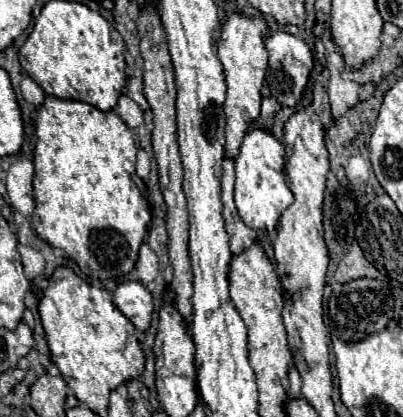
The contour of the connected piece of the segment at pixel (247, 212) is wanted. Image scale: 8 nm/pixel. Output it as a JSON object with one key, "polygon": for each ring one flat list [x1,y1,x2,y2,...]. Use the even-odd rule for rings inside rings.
{"polygon":[[267,130,247,132,239,158,235,160,235,204,241,220,253,230,275,230,281,212,293,202,293,194,285,180,285,148]]}

